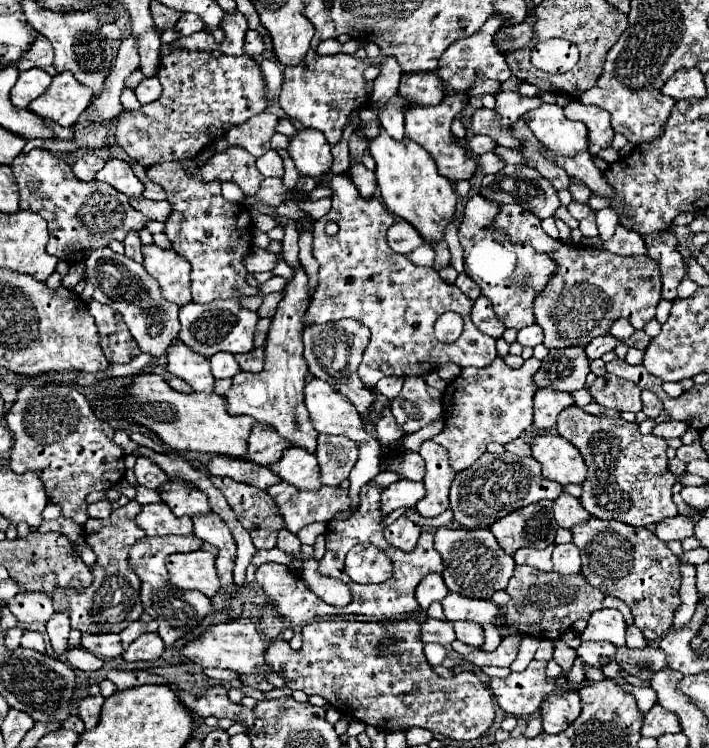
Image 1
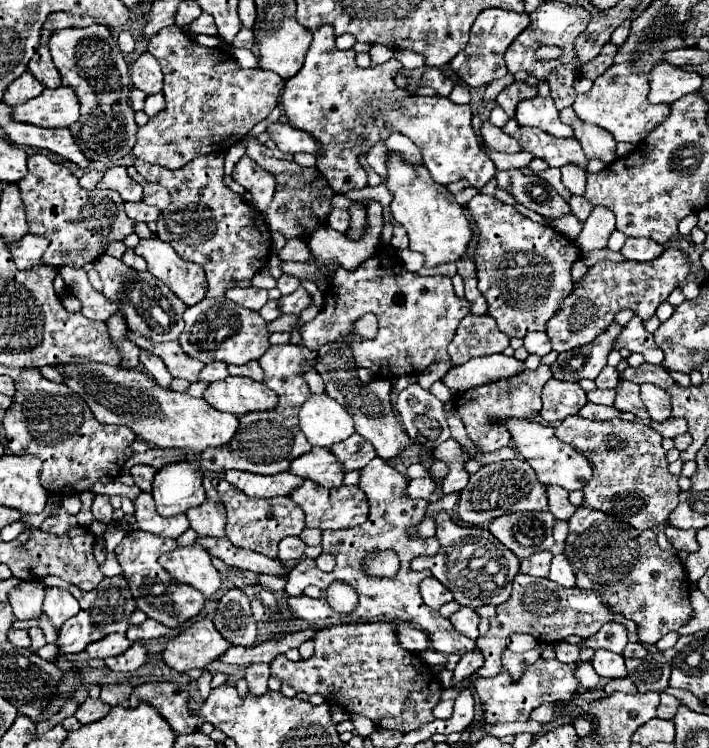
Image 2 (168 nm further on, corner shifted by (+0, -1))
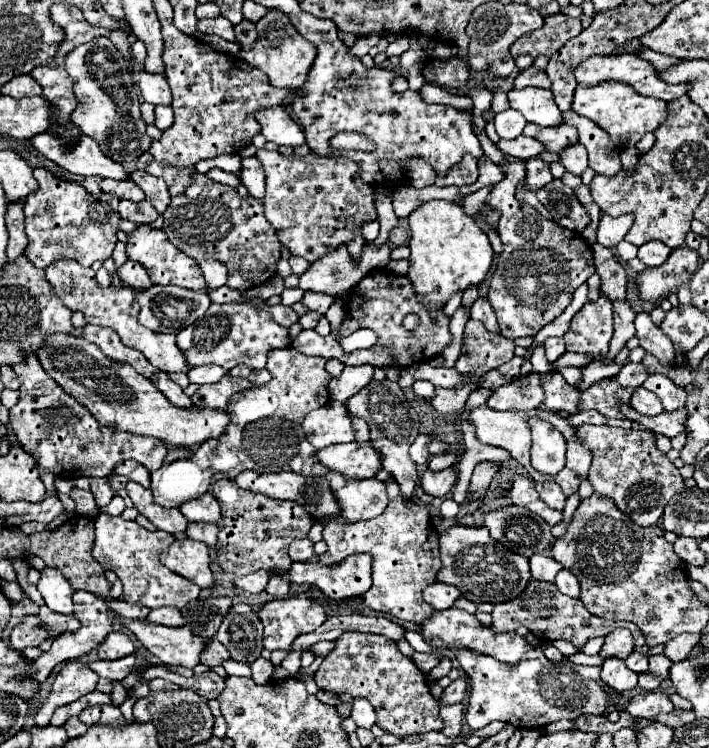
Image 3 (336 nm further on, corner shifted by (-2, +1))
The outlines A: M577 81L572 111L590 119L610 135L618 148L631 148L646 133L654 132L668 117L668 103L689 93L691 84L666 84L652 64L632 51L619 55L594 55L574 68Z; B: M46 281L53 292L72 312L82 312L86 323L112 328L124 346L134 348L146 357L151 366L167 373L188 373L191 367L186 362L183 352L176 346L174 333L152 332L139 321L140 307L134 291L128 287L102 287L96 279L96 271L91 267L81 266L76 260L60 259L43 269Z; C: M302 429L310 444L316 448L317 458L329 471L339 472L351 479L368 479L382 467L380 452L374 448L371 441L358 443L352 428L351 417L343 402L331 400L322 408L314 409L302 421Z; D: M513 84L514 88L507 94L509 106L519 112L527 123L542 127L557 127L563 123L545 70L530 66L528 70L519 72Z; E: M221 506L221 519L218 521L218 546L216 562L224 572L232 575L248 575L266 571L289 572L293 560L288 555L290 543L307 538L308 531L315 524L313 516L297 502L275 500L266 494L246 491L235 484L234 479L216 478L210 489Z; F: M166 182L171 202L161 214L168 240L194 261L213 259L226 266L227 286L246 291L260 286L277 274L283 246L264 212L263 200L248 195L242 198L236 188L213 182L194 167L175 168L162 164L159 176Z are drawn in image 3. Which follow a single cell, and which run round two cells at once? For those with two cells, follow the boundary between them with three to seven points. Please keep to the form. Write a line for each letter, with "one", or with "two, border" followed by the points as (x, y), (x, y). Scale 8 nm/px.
A: two, border (577, 83), (595, 85), (609, 80), (621, 81), (642, 95), (657, 97), (667, 103)
B: one
C: two, border (354, 441), (330, 444), (317, 451)
D: two, border (513, 88), (534, 86), (550, 89)
E: one
F: one

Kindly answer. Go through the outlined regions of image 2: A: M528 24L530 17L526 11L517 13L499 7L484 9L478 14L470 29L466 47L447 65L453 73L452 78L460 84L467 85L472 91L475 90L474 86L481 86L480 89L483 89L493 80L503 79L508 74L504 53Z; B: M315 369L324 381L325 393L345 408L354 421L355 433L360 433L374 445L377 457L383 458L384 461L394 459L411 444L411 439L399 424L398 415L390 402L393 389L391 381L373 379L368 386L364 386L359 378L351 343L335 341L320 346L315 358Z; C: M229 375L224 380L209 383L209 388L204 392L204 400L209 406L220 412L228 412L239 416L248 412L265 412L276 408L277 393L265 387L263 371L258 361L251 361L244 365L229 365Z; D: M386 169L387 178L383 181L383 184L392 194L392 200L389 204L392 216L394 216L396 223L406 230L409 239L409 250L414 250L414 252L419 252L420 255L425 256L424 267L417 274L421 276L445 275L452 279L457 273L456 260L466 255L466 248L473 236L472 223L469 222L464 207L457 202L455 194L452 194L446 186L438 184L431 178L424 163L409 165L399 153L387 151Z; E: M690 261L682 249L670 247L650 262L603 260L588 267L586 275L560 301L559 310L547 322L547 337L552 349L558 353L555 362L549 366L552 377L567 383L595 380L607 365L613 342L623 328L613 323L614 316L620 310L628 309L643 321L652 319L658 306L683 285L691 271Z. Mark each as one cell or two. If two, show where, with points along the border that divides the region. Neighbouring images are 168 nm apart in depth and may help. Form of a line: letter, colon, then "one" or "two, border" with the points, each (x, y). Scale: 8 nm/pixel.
A: one
B: one
C: two, border (229, 375), (244, 375), (261, 382)
D: two, border (455, 262), (448, 261), (424, 267)
E: two, border (613, 323), (588, 343), (558, 353)

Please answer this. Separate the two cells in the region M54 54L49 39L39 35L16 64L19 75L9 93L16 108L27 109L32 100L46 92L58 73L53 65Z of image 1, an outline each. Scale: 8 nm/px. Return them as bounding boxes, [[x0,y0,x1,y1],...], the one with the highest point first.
[[16,35,58,77],[10,68,52,109]]

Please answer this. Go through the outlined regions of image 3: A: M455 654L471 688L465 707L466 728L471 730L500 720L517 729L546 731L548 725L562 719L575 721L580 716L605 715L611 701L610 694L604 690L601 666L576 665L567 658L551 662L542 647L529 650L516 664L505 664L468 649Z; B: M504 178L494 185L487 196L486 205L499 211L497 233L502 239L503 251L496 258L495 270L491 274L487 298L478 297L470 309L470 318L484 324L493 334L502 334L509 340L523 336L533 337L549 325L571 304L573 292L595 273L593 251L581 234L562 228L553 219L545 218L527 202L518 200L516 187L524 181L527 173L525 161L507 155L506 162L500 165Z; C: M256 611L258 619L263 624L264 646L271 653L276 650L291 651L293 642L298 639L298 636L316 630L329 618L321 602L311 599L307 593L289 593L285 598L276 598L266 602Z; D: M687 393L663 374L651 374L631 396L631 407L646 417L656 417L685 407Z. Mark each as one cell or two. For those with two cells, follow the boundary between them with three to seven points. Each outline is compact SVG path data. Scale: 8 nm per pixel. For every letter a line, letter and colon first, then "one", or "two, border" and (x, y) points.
A: one
B: two, border (487, 298), (494, 315), (501, 332)
C: one
D: two, border (642, 387), (651, 391), (661, 401), (666, 411)

